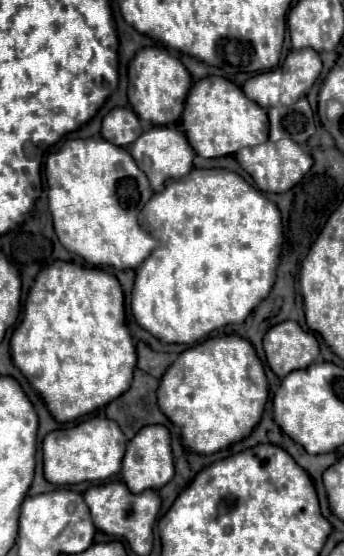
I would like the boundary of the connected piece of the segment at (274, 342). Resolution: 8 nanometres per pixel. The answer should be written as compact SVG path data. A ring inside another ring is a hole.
M282 321L264 335L264 351L270 369L282 379L286 373L294 369L304 369L306 365L318 359L318 341L312 333L304 331L296 321Z

